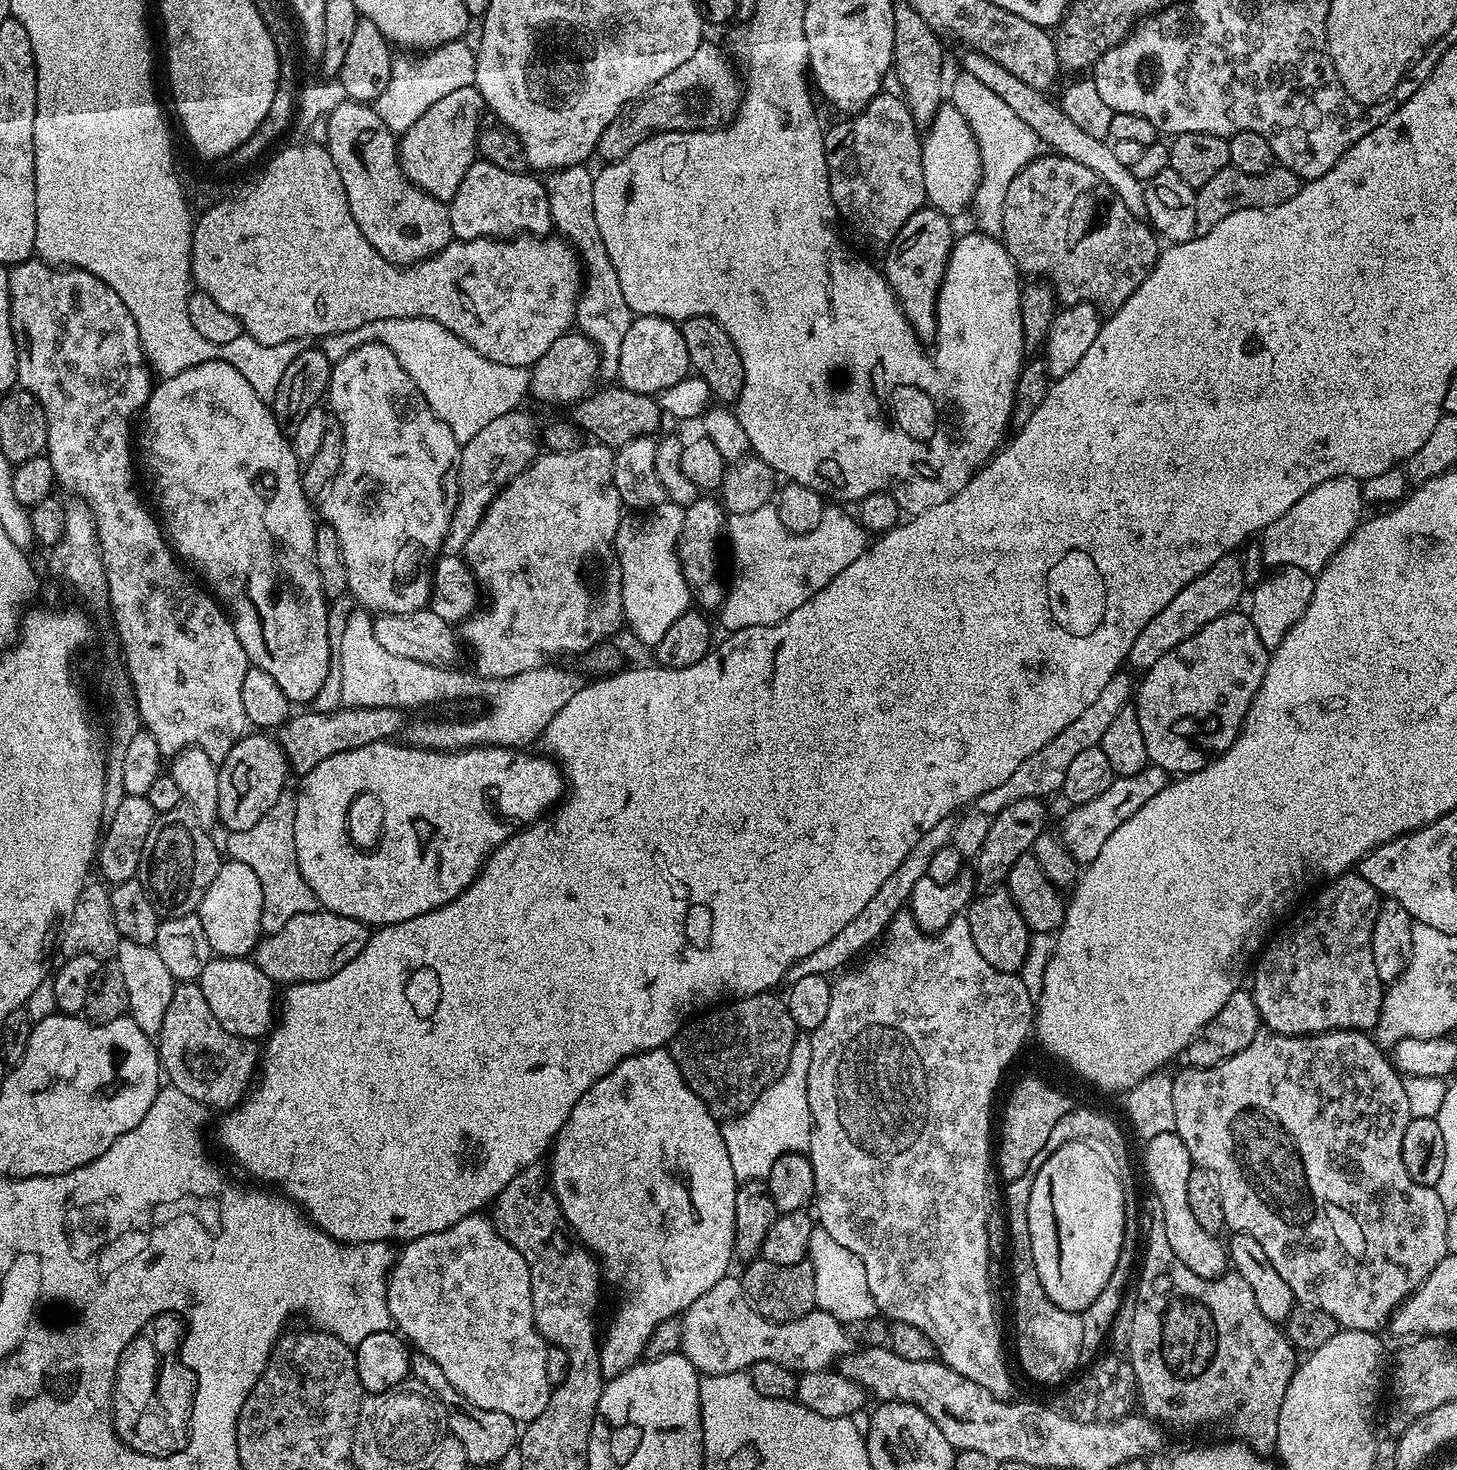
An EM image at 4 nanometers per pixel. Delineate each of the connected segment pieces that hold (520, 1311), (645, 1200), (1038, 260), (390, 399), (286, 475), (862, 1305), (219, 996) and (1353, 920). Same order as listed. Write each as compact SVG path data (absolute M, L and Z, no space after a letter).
M484 1214L462 1218L462 1222L454 1222L454 1226L438 1234L409 1240L401 1248L404 1249L401 1252L399 1249L388 1273L388 1315L399 1335L415 1351L425 1352L438 1362L450 1386L474 1402L474 1406L510 1414L517 1422L538 1418L546 1410L546 1402L550 1402L554 1384L548 1381L550 1348L534 1322L526 1258L498 1234L491 1219Z
M653 1050L643 1053L642 1058L629 1058L621 1062L620 1067L612 1071L612 1075L602 1078L590 1086L586 1094L574 1106L572 1116L566 1118L562 1130L550 1149L552 1165L547 1165L546 1175L550 1181L552 1192L560 1204L564 1214L565 1225L571 1235L578 1238L579 1243L587 1247L602 1261L602 1276L614 1287L620 1288L620 1316L612 1320L608 1333L603 1333L600 1340L600 1369L605 1377L611 1378L624 1372L644 1356L644 1341L650 1338L654 1326L658 1322L666 1322L668 1316L677 1315L678 1310L688 1308L693 1300L699 1298L701 1292L710 1290L722 1277L729 1275L728 1263L733 1263L734 1253L734 1198L738 1182L734 1178L734 1166L730 1166L730 1153L726 1151L726 1142L722 1138L722 1124L710 1114L707 1106L702 1106L698 1094L684 1084L678 1075L676 1063L664 1050Z
M1044 155L1030 161L1014 182L1010 182L1010 190L1006 190L1000 223L1002 243L1017 269L1025 277L1047 282L1061 305L1087 302L1101 310L1121 308L1156 265L1162 251L1161 245L1156 245L1156 233L1141 217L1130 214L1130 210L1122 206L1122 198L1112 193L1094 170L1064 156Z
M363 344L350 354L346 354L346 358L333 363L332 371L326 380L326 400L327 403L332 403L330 412L335 423L344 430L344 453L342 454L342 466L335 478L332 479L331 488L319 501L318 512L319 515L320 512L324 515L322 517L323 523L330 525L334 534L338 534L337 542L340 544L340 553L346 562L348 592L359 607L372 614L382 612L386 614L410 614L416 612L431 601L432 574L430 569L437 557L441 555L444 539L452 522L453 505L450 503L449 493L448 496L444 493L444 479L447 476L449 479L458 459L458 442L454 438L454 434L450 434L450 426L446 426L446 422L439 420L434 414L434 410L430 410L430 406L422 398L418 386L414 386L410 374L406 374L406 370L402 370L398 358L394 358L394 354L390 354L390 350L381 344Z
M211 360L202 362L202 366L190 366L190 370L182 370L182 374L163 377L148 395L148 402L142 409L142 420L143 416L144 425L141 428L139 425L138 428L138 460L139 463L140 460L144 463L144 472L148 475L149 486L152 487L152 496L156 499L154 512L172 551L181 561L189 565L192 563L208 579L207 587L226 605L234 630L238 634L238 642L242 642L249 661L255 667L266 670L266 674L274 677L274 682L278 682L278 686L282 686L285 690L293 690L292 688L317 690L326 680L331 658L330 639L327 637L330 601L322 590L318 566L314 559L318 524L317 521L312 521L314 508L302 490L301 461L297 460L294 454L291 439L278 426L269 401L258 398L258 394L254 394L254 386L250 386L250 382L246 382L246 378L242 378L242 374L237 368L230 366L230 362Z
M816 1226L810 1234L807 1259L814 1266L814 1298L819 1311L838 1318L845 1326L877 1315L874 1294L870 1294L870 1285L866 1282L866 1266L862 1266L858 1254L850 1254L846 1246L834 1242L824 1228Z
M214 956L202 970L198 983L214 1018L230 1034L258 1040L272 1030L276 1020L276 986L253 961L243 957Z
M1356 870L1343 872L1335 880L1327 881L1320 890L1280 933L1277 931L1263 945L1255 965L1256 973L1255 968L1251 973L1250 991L1258 1006L1260 1023L1269 1032L1283 1036L1312 1036L1316 1032L1334 1030L1368 1032L1375 1029L1380 1020L1386 984L1378 978L1378 970L1374 970L1372 939L1374 918L1378 918L1382 897Z

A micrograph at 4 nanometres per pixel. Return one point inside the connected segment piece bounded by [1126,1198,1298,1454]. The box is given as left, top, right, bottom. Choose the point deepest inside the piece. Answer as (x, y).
(1202, 1352)

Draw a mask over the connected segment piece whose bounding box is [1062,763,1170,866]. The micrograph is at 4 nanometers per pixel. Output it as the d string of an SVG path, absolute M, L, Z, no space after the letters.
M1149 763L1148 767L1138 770L1138 774L1116 776L1112 784L1106 786L1102 794L1098 794L1098 798L1090 798L1090 802L1069 807L1069 812L1064 816L1064 832L1062 831L1066 850L1074 854L1081 866L1094 862L1110 834L1114 834L1114 830L1118 830L1122 822L1127 822L1132 815L1138 814L1138 810L1142 810L1142 806L1146 806L1146 802L1150 802L1150 798L1154 798L1154 794L1158 794L1158 790L1162 790L1169 782L1169 773L1163 772L1157 764Z

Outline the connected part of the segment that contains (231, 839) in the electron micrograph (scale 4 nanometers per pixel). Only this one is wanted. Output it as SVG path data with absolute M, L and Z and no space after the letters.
M286 790L262 814L255 826L245 832L228 832L228 852L231 859L246 862L250 870L262 885L262 922L261 933L277 932L290 922L290 918L298 918L298 914L310 914L317 911L318 905L314 890L302 878L302 870L298 866L298 850L294 846L294 814L296 813L296 798L291 791Z

